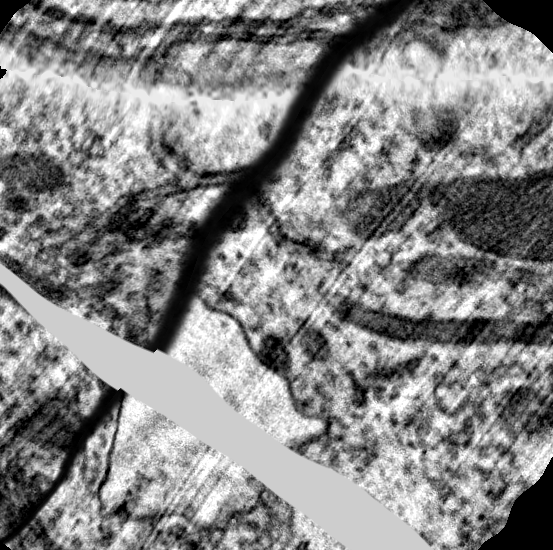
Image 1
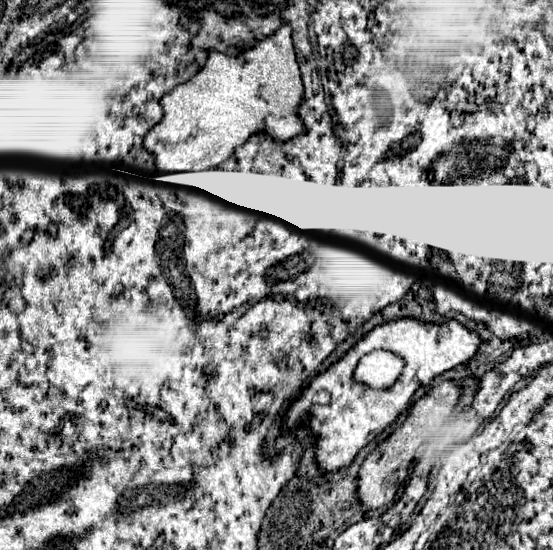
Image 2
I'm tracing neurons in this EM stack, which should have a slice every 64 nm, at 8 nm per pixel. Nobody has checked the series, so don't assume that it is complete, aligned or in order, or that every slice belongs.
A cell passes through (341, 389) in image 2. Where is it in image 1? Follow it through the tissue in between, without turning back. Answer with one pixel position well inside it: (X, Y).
(217, 122)

